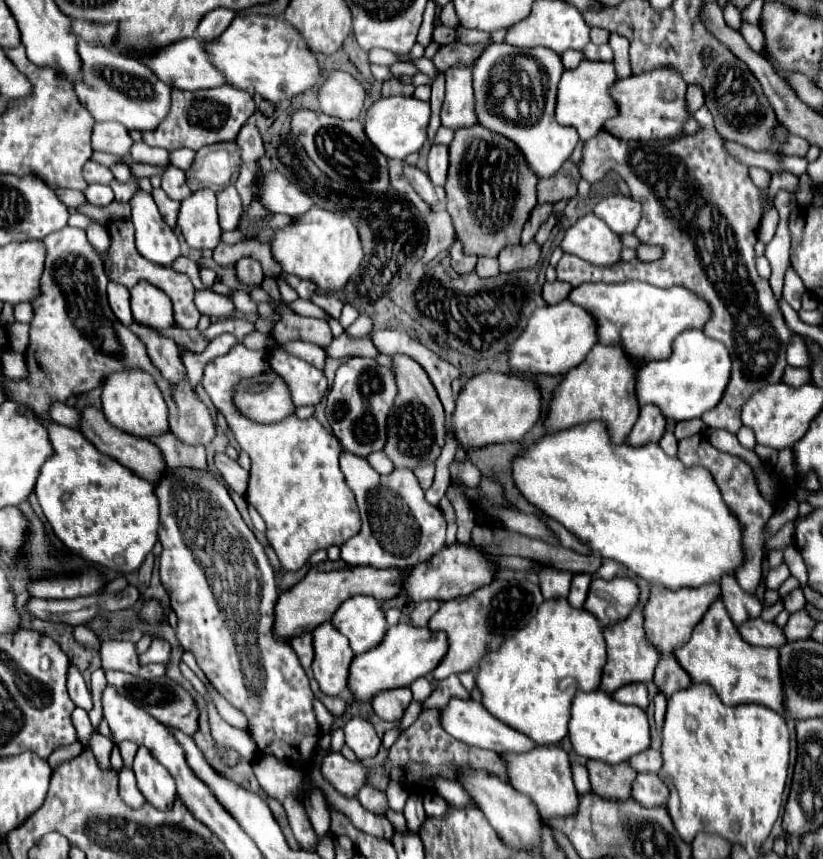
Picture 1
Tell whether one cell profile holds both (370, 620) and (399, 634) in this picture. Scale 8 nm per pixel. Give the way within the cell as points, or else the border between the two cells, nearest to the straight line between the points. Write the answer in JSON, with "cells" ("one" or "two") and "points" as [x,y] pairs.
{"cells":"two","points":[[355,655],[360,655],[365,653],[365,651],[378,647],[379,643],[383,642],[388,627]]}

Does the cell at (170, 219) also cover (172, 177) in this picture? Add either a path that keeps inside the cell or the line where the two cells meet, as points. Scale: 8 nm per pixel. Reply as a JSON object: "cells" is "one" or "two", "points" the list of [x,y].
{"cells":"two","points":[[161,187],[163,188],[163,191],[165,191],[165,193],[171,199],[180,202]]}

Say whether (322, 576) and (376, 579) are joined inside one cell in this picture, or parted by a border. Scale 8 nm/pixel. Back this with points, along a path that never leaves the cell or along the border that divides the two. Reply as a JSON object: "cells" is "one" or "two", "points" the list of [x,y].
{"cells":"one","points":[[350,576]]}

